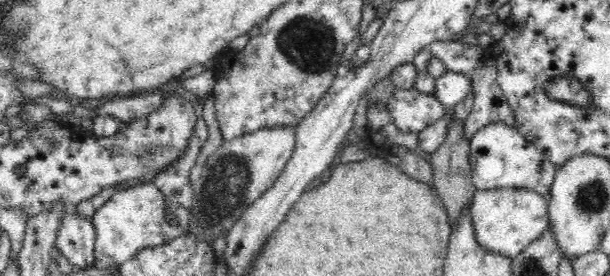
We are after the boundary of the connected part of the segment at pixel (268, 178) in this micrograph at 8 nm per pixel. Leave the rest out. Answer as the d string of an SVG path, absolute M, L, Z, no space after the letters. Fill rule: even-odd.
M294 126L264 128L223 142L204 164L200 179L192 183L193 206L189 208L188 232L209 245L221 231L227 236L242 212L281 176L293 150Z

